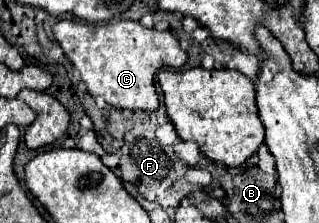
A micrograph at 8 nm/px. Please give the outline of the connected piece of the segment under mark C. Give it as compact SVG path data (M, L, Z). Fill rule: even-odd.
M58 21L54 37L66 57L80 71L82 81L92 97L104 97L108 105L130 111L156 111L160 101L154 77L160 69L180 69L188 61L188 53L170 31L156 31L138 21L114 21L106 25L90 25L78 21Z

